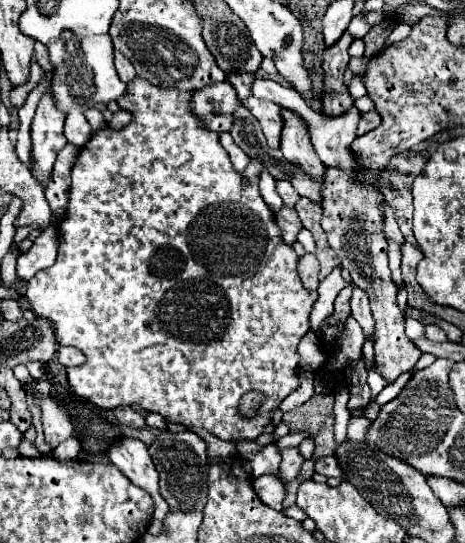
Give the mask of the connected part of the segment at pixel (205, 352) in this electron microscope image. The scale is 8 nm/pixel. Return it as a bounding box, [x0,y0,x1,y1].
[25,76,317,440]

